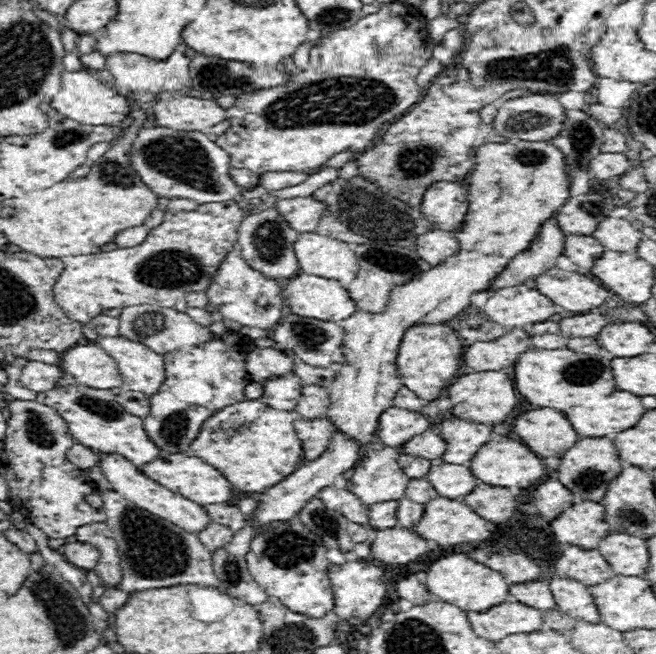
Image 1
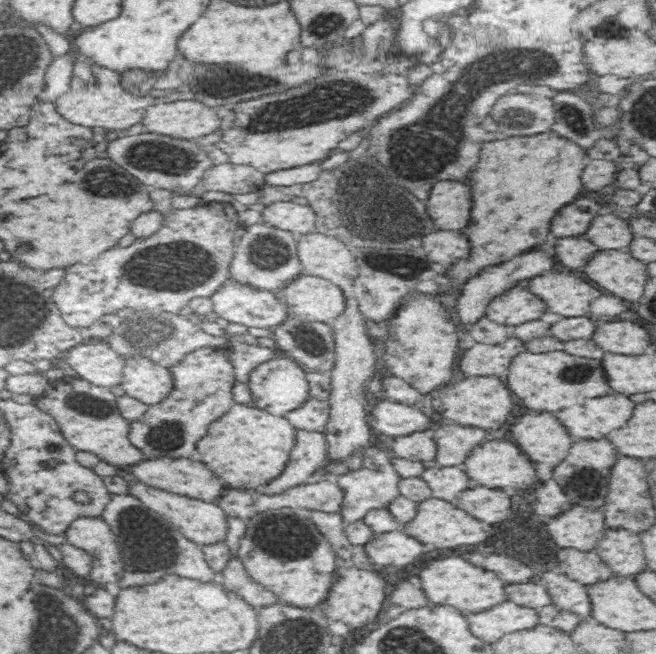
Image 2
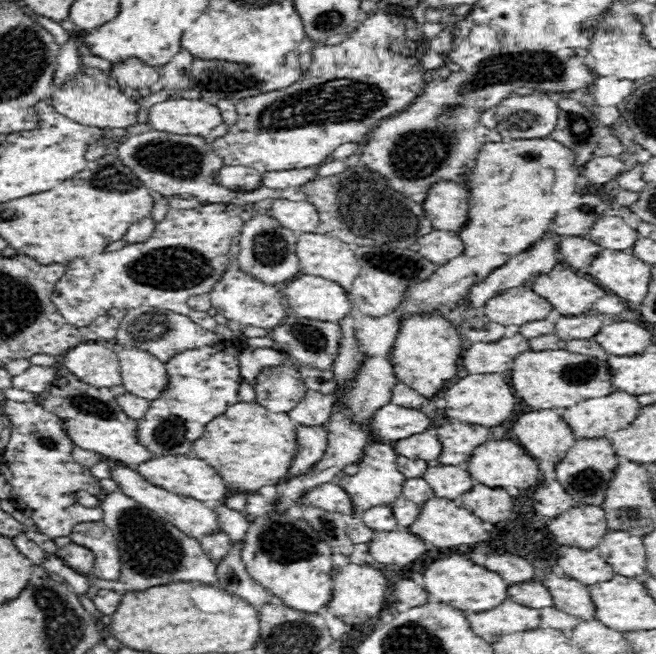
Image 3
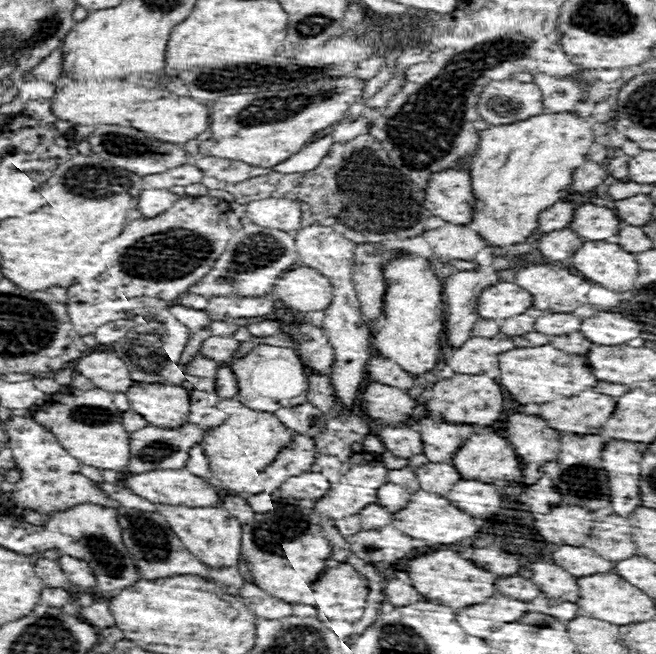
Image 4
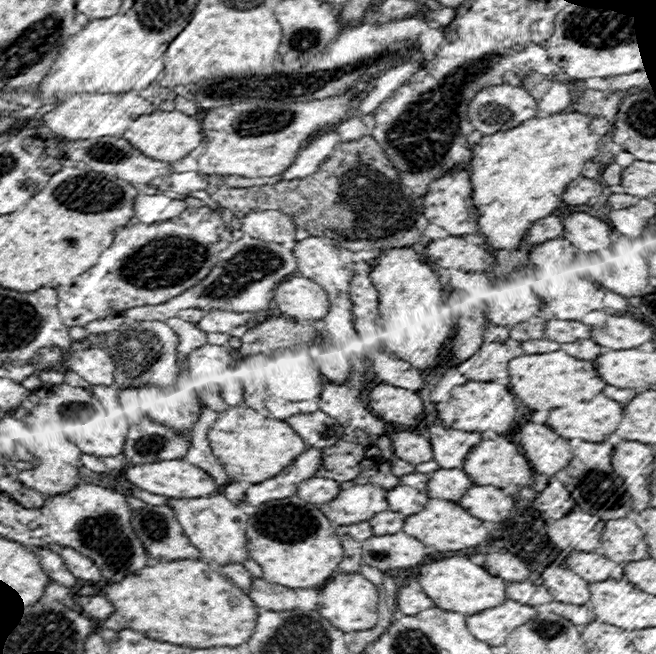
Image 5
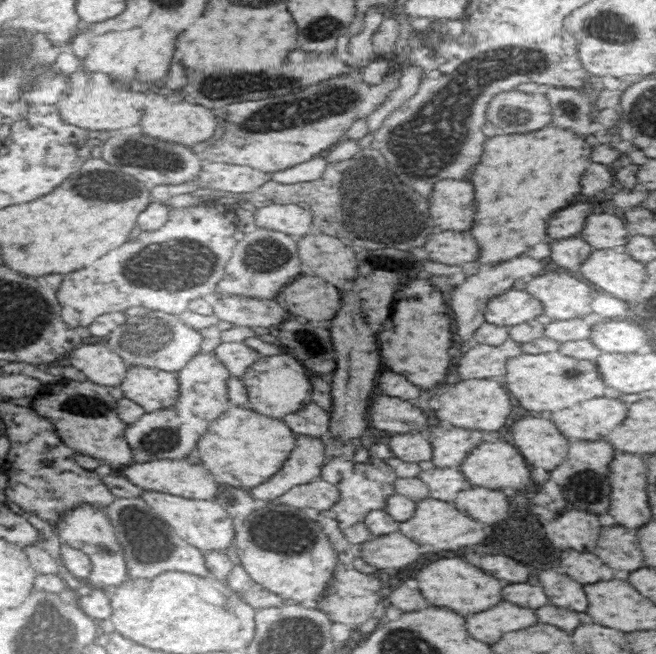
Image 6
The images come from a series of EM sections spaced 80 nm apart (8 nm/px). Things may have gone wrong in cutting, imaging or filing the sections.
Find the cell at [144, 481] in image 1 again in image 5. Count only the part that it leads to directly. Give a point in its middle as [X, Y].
[217, 526]

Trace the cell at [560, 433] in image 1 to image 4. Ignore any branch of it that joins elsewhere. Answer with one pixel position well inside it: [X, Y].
[538, 444]

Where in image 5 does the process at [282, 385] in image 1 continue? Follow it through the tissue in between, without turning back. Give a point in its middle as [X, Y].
[283, 381]

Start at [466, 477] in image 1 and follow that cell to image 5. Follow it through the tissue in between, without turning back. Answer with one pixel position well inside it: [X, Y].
[444, 484]

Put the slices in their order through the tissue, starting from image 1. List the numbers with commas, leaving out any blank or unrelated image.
1, 3, 2, 6, 4, 5

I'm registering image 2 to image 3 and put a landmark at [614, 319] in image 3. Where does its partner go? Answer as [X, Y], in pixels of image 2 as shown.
[614, 319]

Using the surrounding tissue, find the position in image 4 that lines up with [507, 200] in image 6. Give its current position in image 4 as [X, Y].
[502, 192]

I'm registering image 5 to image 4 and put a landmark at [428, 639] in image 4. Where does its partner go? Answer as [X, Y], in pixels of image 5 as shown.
[441, 644]

